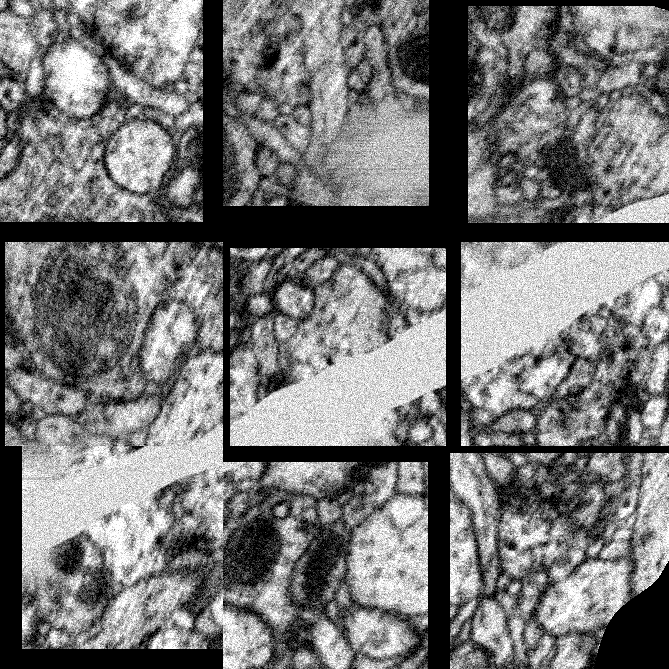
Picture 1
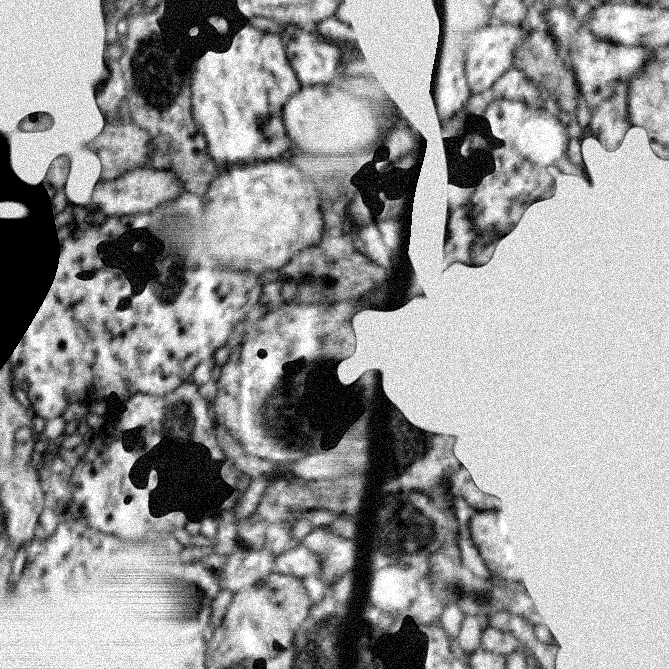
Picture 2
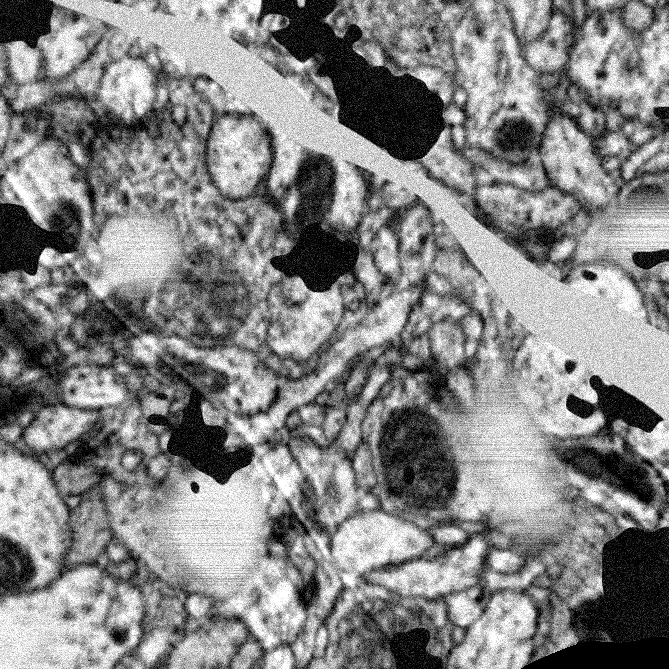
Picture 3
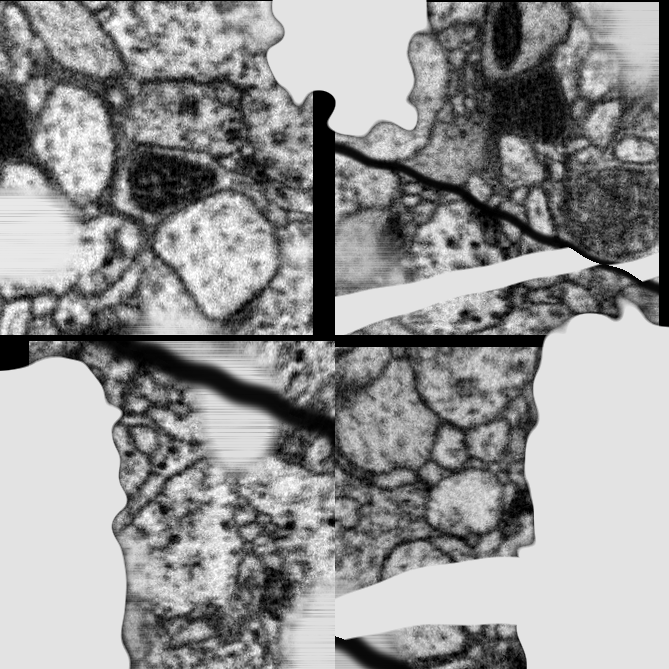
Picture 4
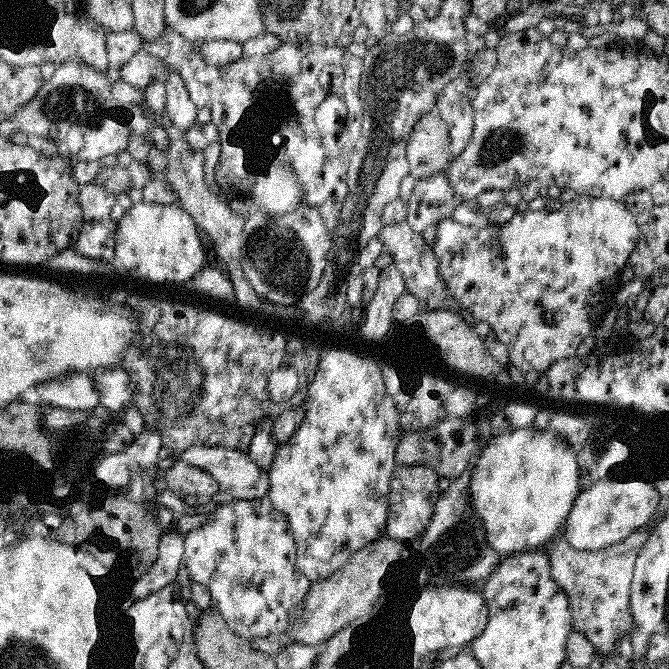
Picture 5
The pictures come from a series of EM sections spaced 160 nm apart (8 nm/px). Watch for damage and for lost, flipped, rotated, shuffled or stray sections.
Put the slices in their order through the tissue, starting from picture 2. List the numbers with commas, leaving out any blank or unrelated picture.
2, 5, 4, 1, 3

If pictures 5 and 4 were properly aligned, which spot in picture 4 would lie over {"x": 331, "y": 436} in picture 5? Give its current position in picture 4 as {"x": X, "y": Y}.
{"x": 245, "y": 23}

